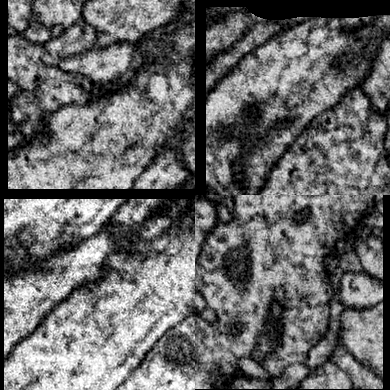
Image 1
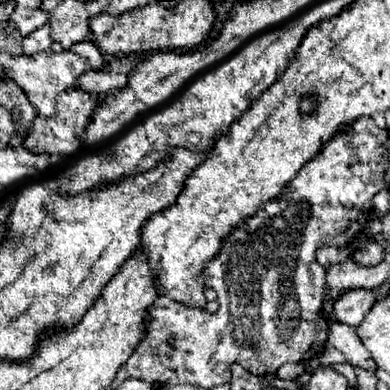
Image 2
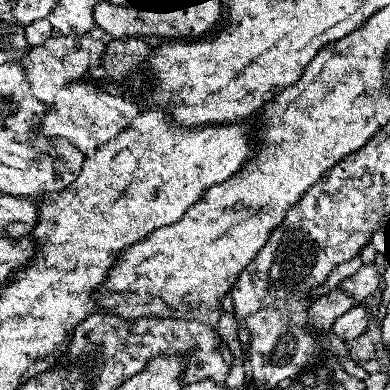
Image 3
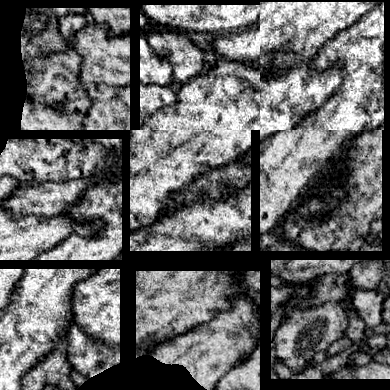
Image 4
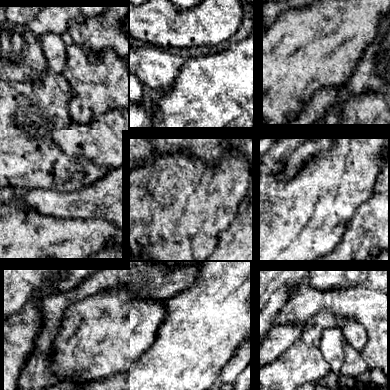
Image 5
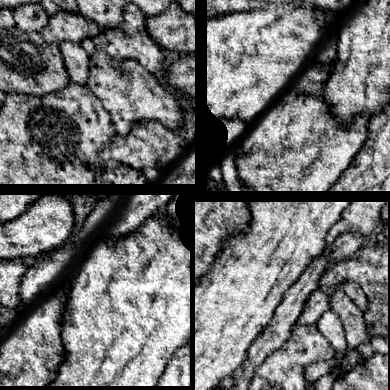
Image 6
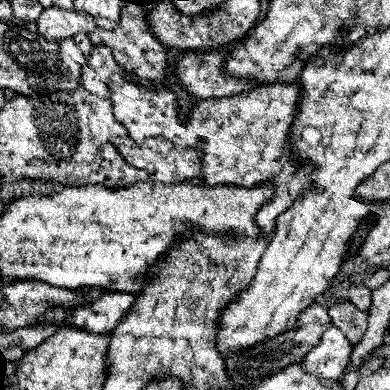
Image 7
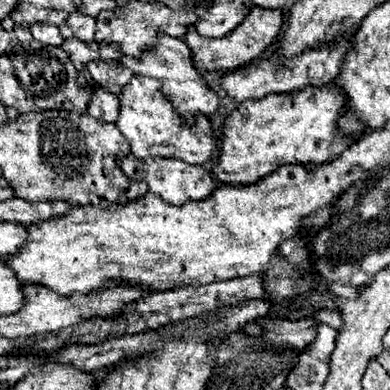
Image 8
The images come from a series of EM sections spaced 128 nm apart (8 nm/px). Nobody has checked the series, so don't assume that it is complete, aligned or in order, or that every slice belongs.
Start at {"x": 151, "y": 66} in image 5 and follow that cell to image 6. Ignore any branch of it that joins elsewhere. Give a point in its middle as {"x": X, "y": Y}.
{"x": 0, "y": 282}

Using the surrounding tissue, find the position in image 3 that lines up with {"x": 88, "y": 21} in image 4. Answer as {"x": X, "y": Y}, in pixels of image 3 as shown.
{"x": 61, "y": 31}

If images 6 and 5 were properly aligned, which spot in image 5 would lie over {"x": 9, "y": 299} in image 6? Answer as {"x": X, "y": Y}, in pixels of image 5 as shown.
{"x": 188, "y": 91}

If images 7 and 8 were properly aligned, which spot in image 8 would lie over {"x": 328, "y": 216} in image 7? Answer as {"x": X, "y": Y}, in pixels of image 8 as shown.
{"x": 325, "y": 221}

